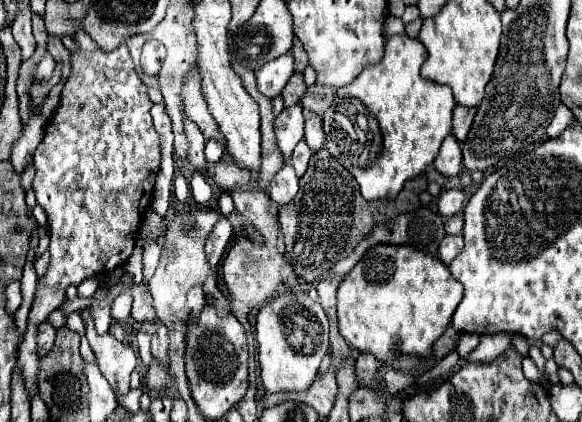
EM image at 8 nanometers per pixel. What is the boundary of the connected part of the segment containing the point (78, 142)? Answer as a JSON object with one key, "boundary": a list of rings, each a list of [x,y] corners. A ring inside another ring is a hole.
{"boundary":[[[77,33],[75,41],[79,51],[73,53],[73,71],[61,91],[61,103],[55,109],[49,125],[45,129],[45,137],[39,143],[33,163],[37,167],[37,175],[33,181],[33,189],[37,195],[37,203],[45,209],[49,217],[49,233],[51,233],[51,263],[47,273],[37,281],[35,299],[31,303],[27,331],[19,345],[19,373],[25,383],[27,399],[39,391],[37,373],[39,373],[39,355],[37,355],[37,331],[43,321],[63,305],[65,289],[69,285],[79,285],[81,281],[93,275],[111,273],[117,265],[123,265],[133,247],[135,235],[141,225],[141,217],[151,207],[155,179],[161,171],[161,147],[159,135],[153,127],[149,109],[151,99],[147,95],[147,85],[135,73],[129,49],[121,43],[115,51],[105,53],[99,51],[97,43],[89,39],[87,33]]]}

